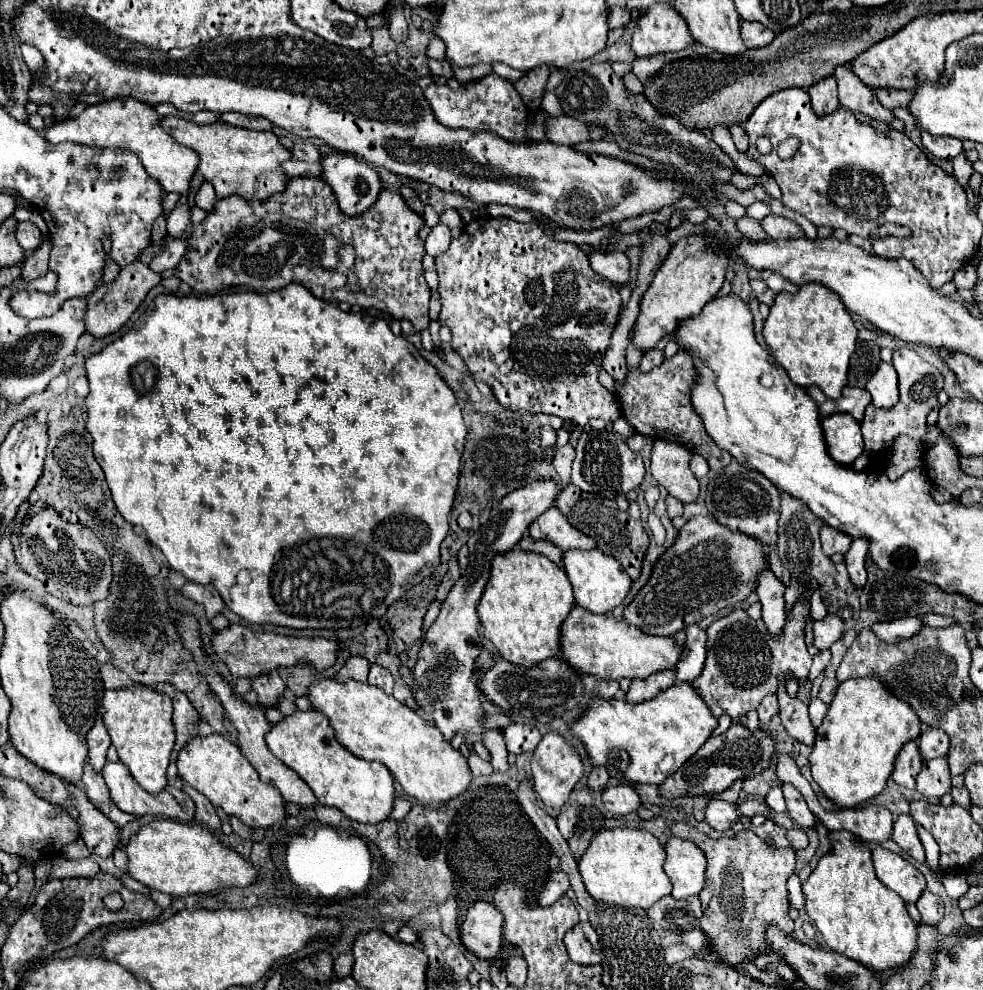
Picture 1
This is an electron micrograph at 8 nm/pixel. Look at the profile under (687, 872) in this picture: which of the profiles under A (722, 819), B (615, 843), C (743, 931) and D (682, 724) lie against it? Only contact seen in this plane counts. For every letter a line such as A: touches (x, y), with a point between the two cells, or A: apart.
A: apart
B: touches (665, 870)
C: touches (703, 853)
D: apart

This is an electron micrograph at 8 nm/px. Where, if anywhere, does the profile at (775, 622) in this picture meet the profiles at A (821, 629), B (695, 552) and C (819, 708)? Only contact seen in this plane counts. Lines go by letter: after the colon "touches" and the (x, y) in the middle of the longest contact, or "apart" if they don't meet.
A: apart
B: touches (759, 576)
C: apart

